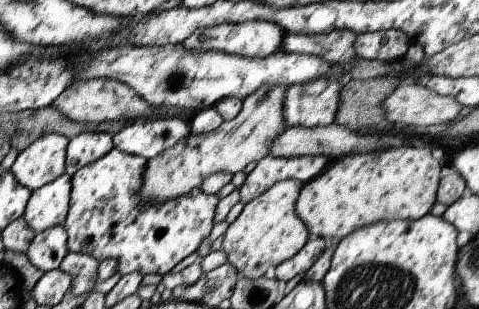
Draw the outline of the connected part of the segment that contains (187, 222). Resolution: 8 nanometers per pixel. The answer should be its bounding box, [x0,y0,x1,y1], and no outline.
[64,148,220,276]

